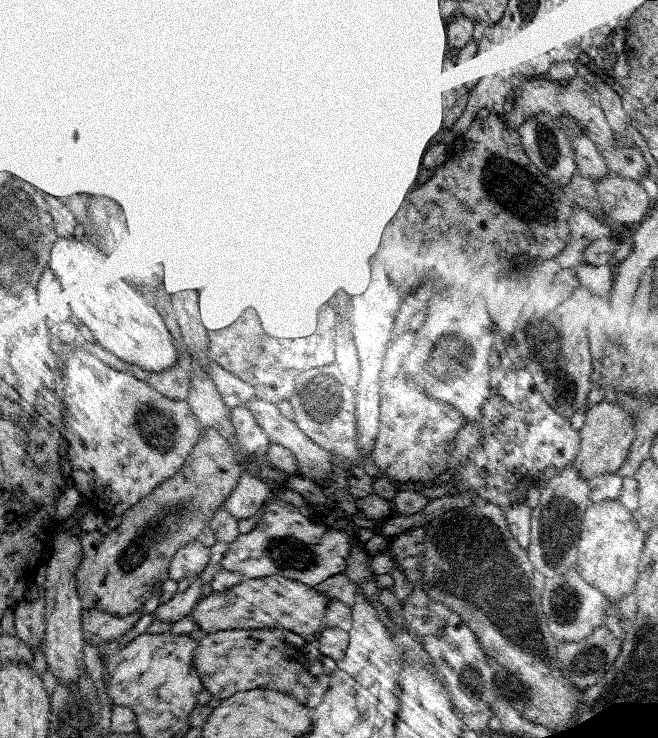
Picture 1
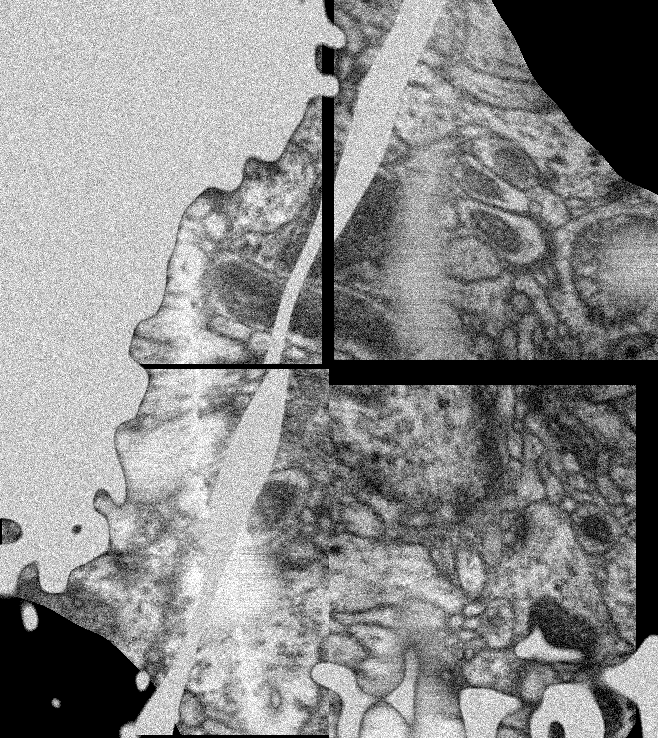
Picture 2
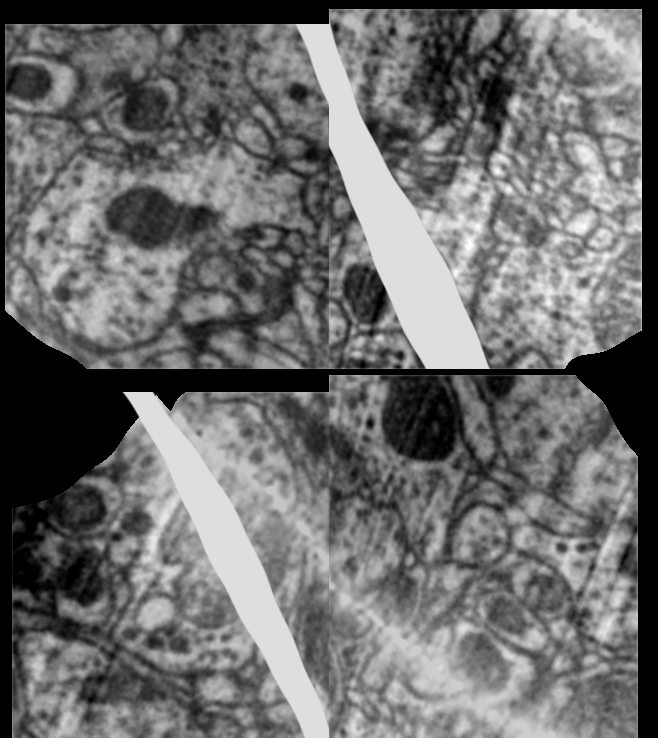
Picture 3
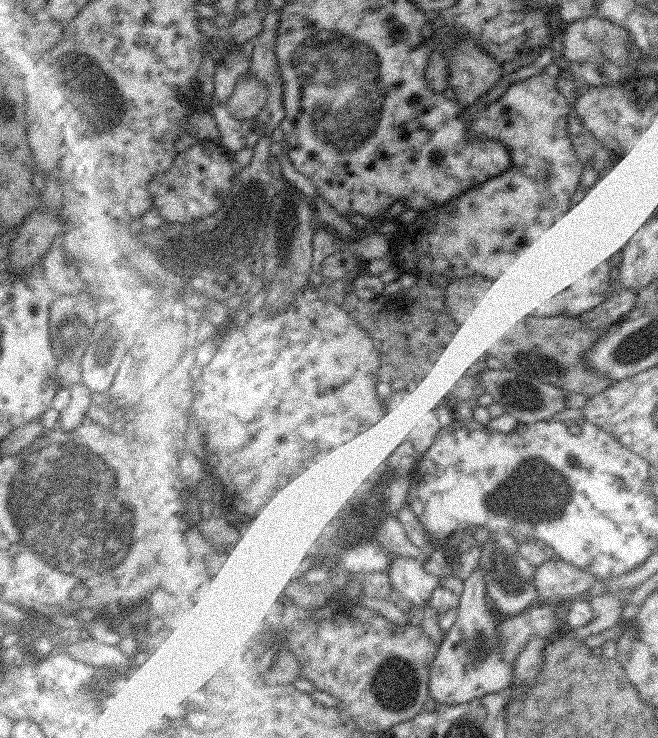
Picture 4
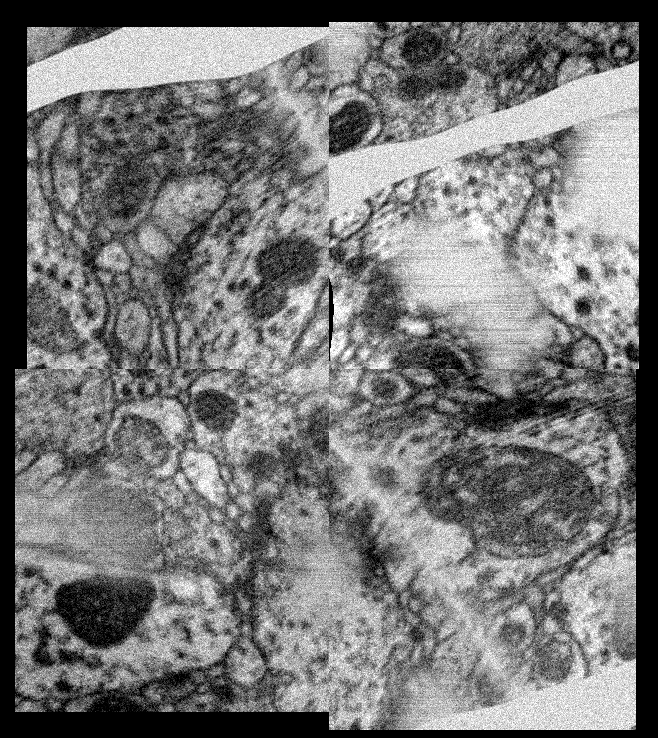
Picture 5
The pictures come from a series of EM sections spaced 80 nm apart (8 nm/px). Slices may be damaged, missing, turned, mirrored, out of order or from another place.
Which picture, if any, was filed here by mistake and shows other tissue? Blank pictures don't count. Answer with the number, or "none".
1

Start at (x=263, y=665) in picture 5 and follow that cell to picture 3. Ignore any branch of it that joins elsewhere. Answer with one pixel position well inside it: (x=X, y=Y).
(x=249, y=133)

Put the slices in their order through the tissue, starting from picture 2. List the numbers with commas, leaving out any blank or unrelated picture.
2, 3, 4, 5

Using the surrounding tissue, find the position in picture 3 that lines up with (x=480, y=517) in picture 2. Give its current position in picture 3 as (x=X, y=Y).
(x=390, y=140)

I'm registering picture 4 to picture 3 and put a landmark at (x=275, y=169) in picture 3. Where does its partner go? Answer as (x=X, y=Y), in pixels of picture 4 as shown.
(x=423, y=475)

